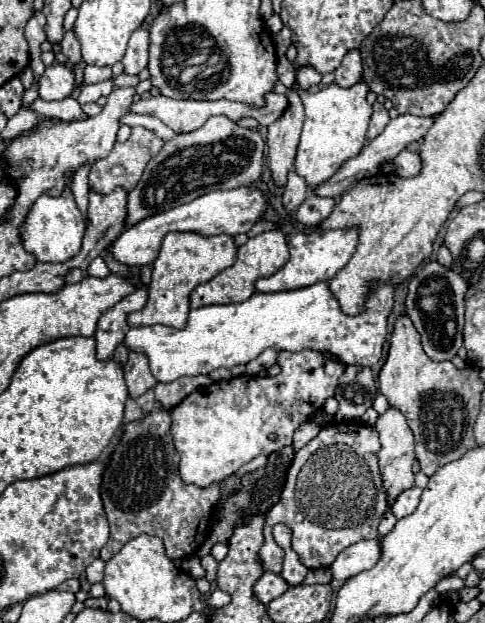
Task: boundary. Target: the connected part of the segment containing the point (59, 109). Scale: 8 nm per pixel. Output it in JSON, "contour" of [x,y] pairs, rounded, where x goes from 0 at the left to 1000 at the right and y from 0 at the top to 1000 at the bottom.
{"contour":[[[76,156],[68,165],[64,165],[64,175],[80,185],[80,188],[122,188],[130,194],[146,194],[146,191],[175,191],[175,181],[167,178],[167,169],[138,156],[138,159],[126,159],[126,162],[93,162],[85,156]]]}

